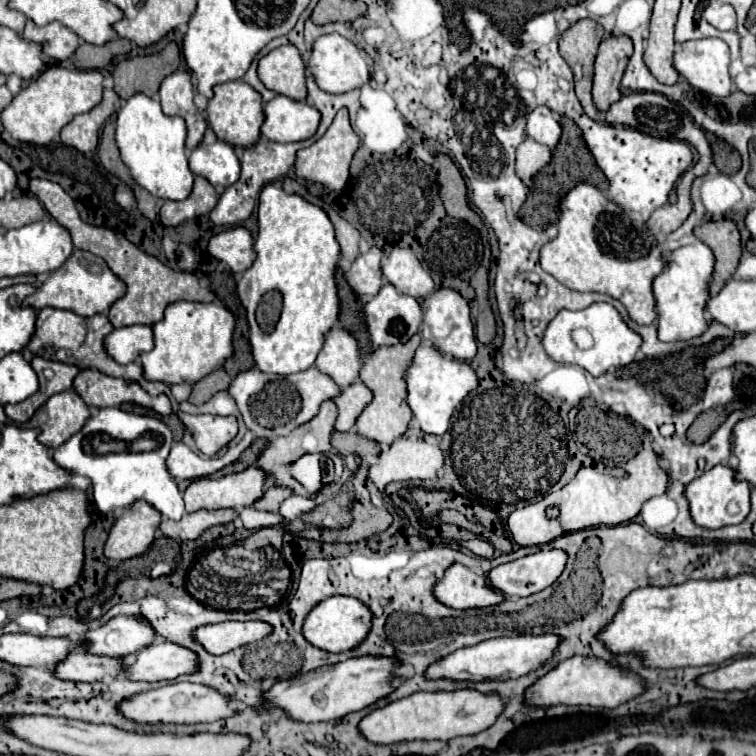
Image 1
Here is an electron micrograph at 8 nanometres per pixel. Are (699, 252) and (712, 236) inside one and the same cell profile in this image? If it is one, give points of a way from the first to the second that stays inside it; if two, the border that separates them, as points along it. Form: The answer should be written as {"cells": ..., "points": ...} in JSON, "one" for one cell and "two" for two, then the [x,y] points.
{"cells":"two","points":[[704,243],[706,243],[706,245],[708,245],[708,247],[712,249],[714,257],[716,258],[713,277],[709,286],[711,296]]}

